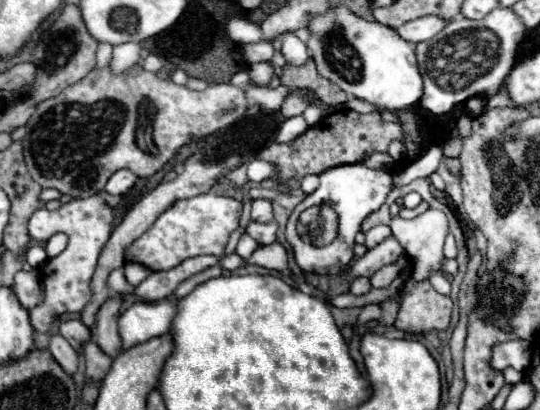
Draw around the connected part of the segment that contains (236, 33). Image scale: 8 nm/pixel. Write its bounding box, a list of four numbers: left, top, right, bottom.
[226,17,262,45]

